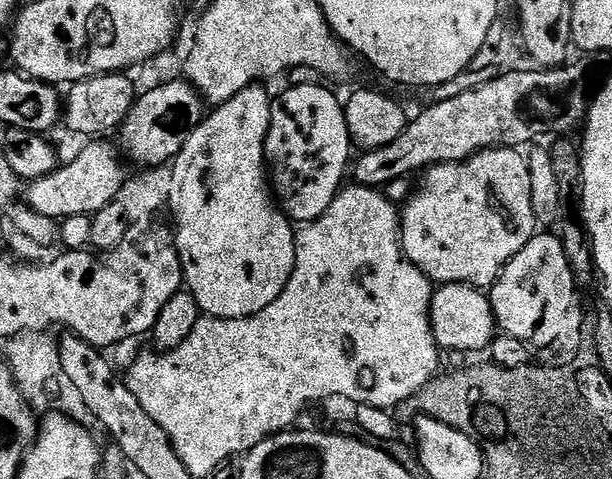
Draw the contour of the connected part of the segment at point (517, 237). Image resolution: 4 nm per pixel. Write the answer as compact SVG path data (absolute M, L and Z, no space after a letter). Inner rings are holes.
M485 149L455 164L429 167L421 177L423 185L414 189L411 198L401 208L401 247L404 257L436 285L490 285L502 268L537 235L533 198L530 196L530 166L522 151Z

